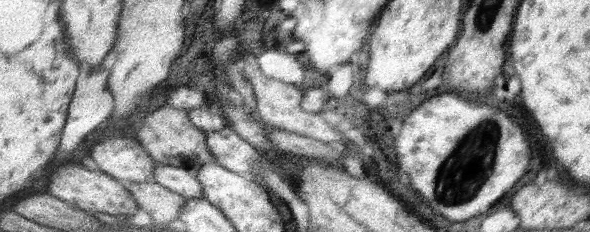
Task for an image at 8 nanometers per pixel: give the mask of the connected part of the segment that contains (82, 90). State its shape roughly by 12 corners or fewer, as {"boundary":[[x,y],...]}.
{"boundary":[[108,69],[80,73],[59,146],[64,156],[114,107]]}

